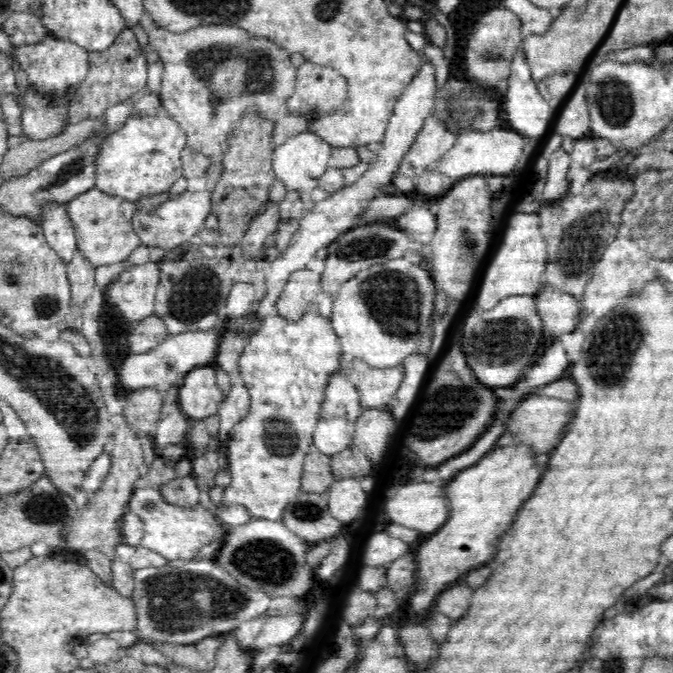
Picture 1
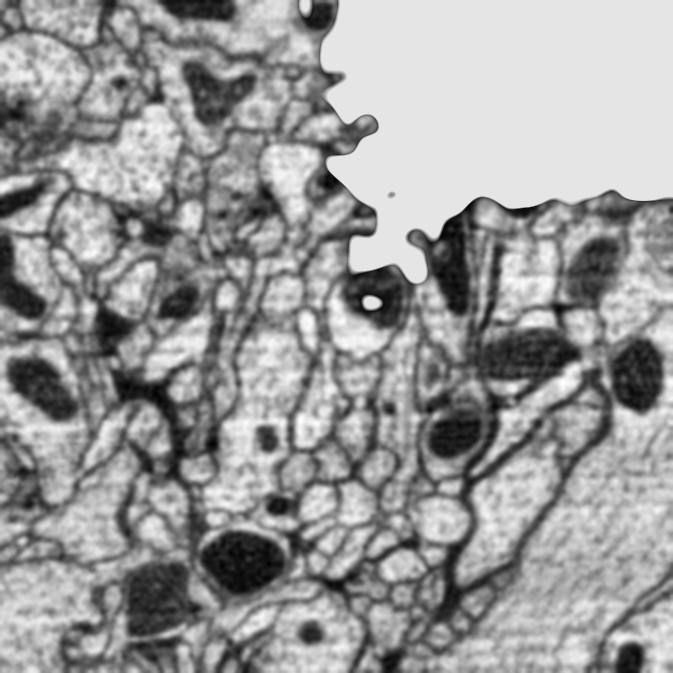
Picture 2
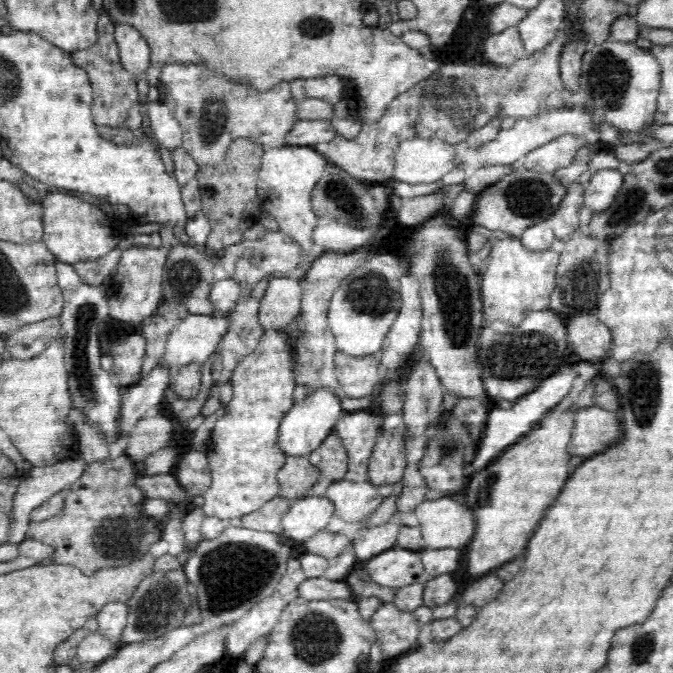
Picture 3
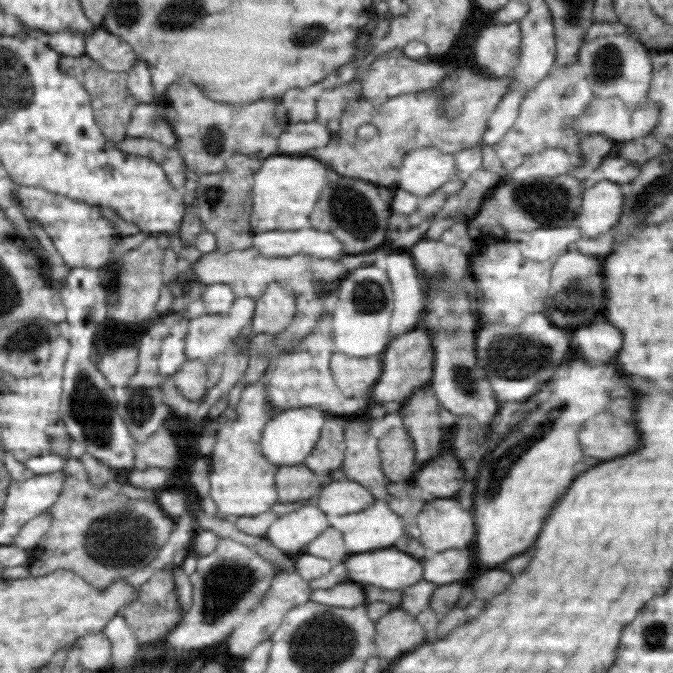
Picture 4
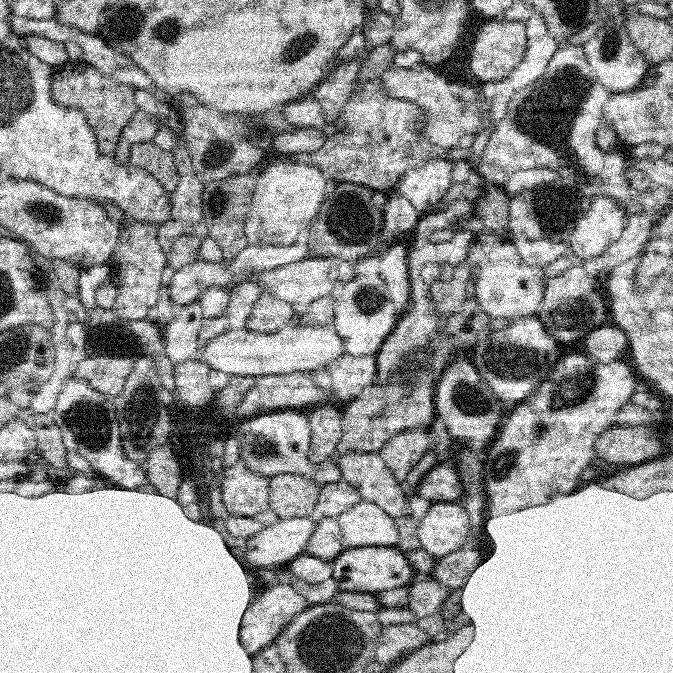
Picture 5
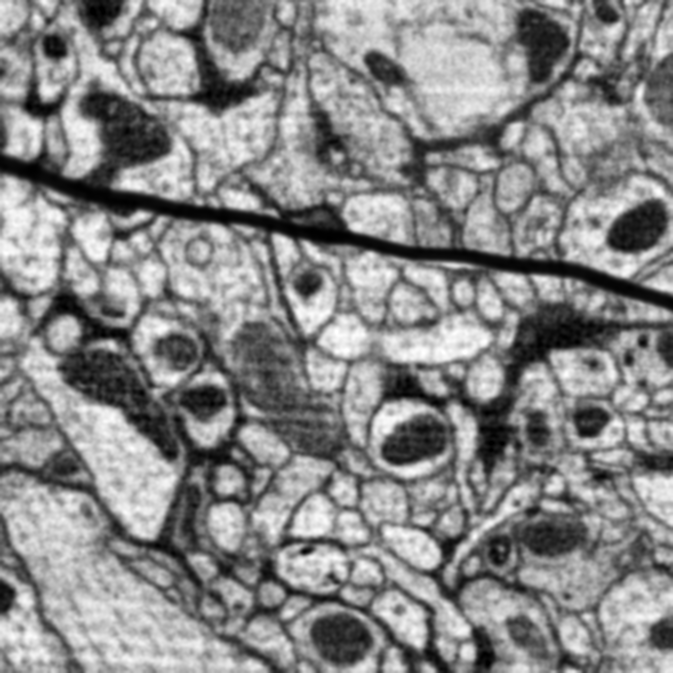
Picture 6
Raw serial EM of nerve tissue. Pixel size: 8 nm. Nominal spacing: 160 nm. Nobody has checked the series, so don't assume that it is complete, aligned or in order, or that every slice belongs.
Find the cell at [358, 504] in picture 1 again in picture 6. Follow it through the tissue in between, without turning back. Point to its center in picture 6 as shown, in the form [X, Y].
[415, 547]

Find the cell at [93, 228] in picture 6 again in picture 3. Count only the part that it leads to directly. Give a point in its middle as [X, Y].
[605, 184]

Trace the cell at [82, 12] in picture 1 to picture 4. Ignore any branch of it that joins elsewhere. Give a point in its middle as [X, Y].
[62, 20]

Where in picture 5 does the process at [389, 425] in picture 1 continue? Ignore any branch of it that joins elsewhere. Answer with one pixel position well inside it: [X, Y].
[366, 471]

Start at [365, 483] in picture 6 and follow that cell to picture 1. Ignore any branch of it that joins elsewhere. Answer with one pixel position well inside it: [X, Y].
[318, 475]

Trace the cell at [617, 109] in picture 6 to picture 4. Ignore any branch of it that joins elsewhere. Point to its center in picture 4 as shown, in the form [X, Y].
[113, 105]

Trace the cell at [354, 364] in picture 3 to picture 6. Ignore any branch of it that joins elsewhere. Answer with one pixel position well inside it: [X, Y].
[327, 376]

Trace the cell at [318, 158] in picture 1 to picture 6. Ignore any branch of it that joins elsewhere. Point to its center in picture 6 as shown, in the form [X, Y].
[381, 226]

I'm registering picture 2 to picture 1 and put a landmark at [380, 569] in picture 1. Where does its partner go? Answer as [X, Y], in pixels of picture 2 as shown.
[407, 582]

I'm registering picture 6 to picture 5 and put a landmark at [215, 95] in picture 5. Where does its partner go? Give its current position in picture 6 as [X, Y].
[455, 105]

